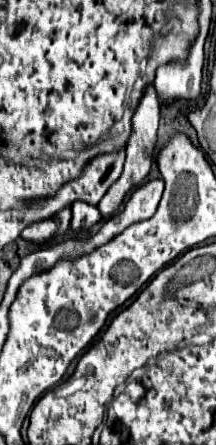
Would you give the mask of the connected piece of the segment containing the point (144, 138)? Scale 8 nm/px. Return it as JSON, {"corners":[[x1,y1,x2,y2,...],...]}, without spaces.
{"corners":[[148,84,142,98,140,98,140,104,136,106,134,110,134,116,132,116,132,132,130,132,130,138,128,138,128,144,126,144,126,164,124,164,124,172,122,176,108,188,108,192,104,194,104,198,100,200,98,208,102,212,104,218,110,218,110,214,114,214,124,196,140,186,144,182,144,178,148,176,150,172,150,166,154,162,154,154,156,154,156,130,158,130,158,120,160,120,160,102,158,102,158,94,154,90,154,84]]}

